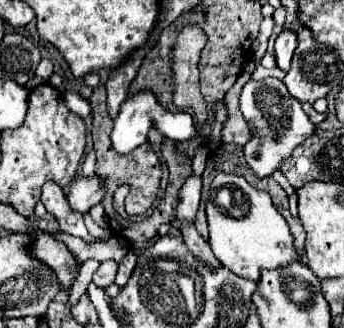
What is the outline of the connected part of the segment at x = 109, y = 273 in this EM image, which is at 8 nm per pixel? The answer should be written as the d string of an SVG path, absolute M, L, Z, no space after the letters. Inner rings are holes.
M113 260L101 262L101 266L99 266L99 268L95 270L95 274L93 274L93 282L95 282L99 288L105 288L105 286L113 284L115 274L117 274L117 262L113 262Z

